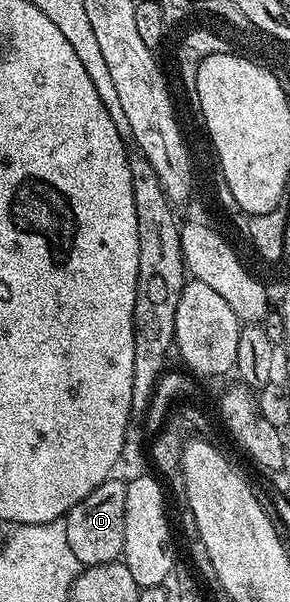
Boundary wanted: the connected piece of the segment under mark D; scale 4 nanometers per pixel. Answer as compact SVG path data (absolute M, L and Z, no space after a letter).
M118 477L105 479L84 501L64 516L68 529L68 546L83 568L116 563L122 558L124 549L124 500L127 499L126 483Z

